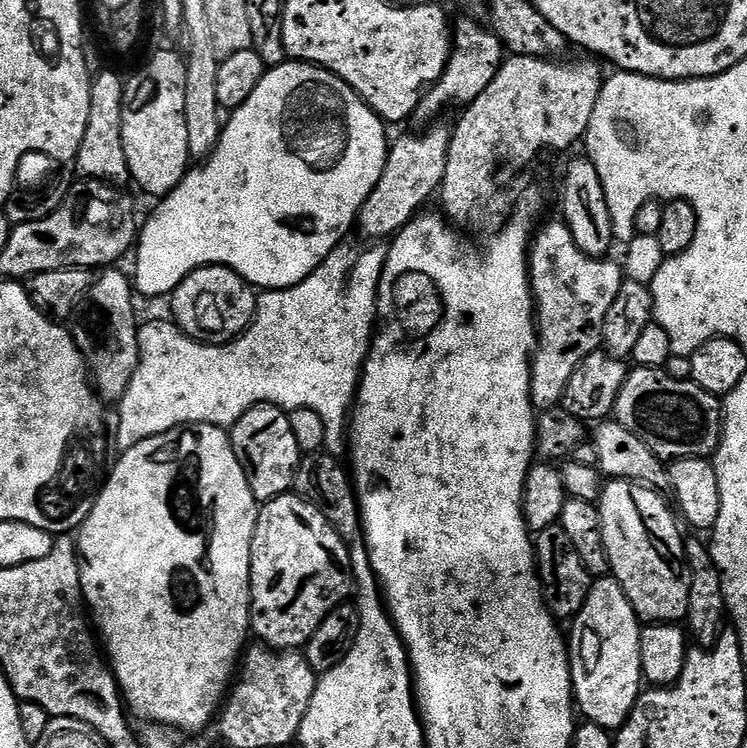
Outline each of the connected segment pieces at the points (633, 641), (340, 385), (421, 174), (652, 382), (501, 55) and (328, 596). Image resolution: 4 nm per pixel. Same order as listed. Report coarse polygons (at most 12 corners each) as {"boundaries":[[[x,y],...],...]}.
{"boundaries":[[[618,581],[575,616],[574,703],[619,730],[642,691],[641,621]],[[341,246],[264,290],[231,342],[139,325],[121,453],[256,404],[340,454],[386,252]],[[447,127],[391,141],[386,170],[360,211],[384,242],[439,193]],[[633,367],[614,418],[665,462],[715,457],[721,397]],[[455,21],[444,72],[421,96],[413,125],[472,104],[506,59],[496,35]],[[301,496],[257,511],[250,628],[303,649],[353,595],[348,550]]]}

